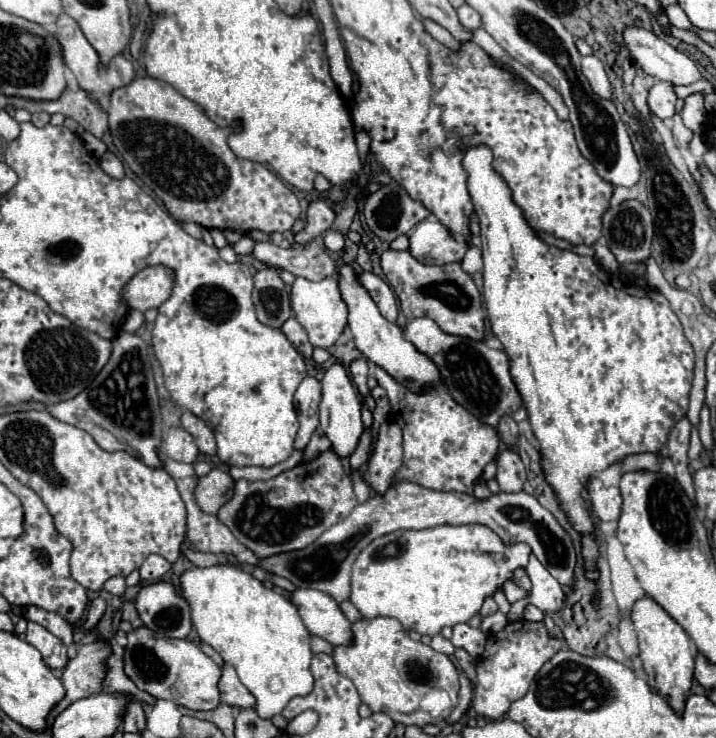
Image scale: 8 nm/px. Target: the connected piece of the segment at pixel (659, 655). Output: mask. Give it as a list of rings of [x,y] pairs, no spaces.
[[[643,597],[635,601],[631,609],[631,621],[635,625],[635,633],[639,639],[639,657],[643,661],[647,683],[653,687],[653,691],[665,695],[669,699],[669,705],[675,711],[683,711],[685,705],[685,693],[689,693],[693,683],[693,643],[689,635],[683,631],[683,627],[651,597]]]

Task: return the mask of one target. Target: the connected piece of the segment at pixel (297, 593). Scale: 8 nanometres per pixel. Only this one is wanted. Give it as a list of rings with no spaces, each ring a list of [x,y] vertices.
[[[295,589],[291,603],[297,607],[307,631],[331,645],[349,643],[351,623],[341,613],[333,597],[315,589]]]

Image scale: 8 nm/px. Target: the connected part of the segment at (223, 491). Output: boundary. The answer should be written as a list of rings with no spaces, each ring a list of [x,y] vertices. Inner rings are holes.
[[[213,469],[205,477],[199,477],[197,487],[195,487],[195,499],[199,507],[205,513],[215,515],[221,503],[227,503],[229,495],[233,495],[233,483],[235,481],[229,477],[229,473],[221,469]]]

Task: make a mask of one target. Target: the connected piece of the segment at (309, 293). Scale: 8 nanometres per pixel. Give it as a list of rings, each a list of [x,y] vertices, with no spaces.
[[[297,277],[295,283],[291,285],[291,307],[295,319],[305,327],[313,347],[323,347],[323,349],[331,347],[347,325],[347,307],[337,289],[337,277],[329,277],[317,283]]]

